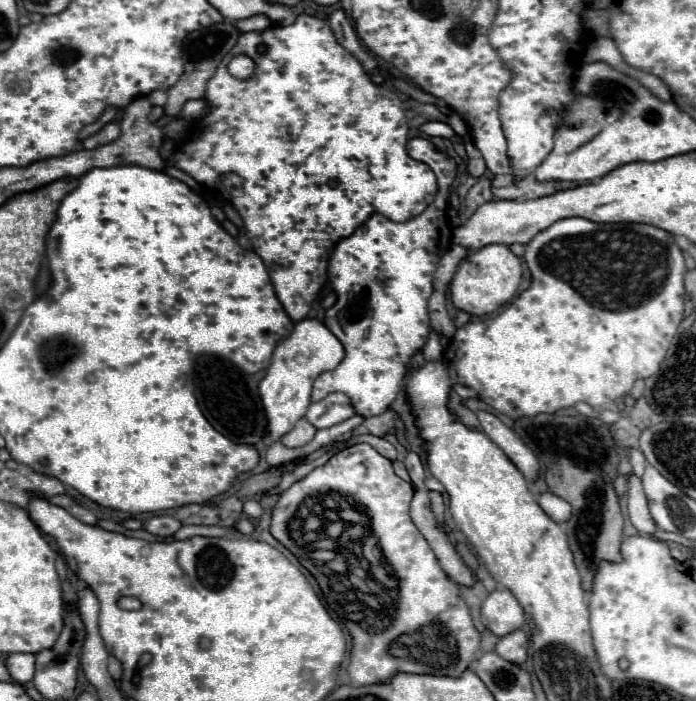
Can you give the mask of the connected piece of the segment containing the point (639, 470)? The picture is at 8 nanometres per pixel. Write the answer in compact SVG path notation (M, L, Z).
M629 450L629 462L633 466L633 474L637 478L641 478L643 476L643 470L647 466L647 460L643 458L643 452L641 450Z

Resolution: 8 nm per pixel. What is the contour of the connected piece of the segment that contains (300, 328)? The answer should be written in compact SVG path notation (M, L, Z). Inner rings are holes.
M305 318L303 322L295 324L293 332L277 344L271 366L267 368L267 374L259 384L259 394L269 420L269 436L265 438L265 444L279 440L295 426L299 418L305 416L307 406L311 404L311 388L315 378L323 374L323 370L333 370L341 360L343 344L323 322L319 322L317 318Z

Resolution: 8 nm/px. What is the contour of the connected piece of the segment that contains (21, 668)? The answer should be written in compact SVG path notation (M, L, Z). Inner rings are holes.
M21 652L21 654L11 654L7 658L7 668L11 672L11 678L17 684L27 684L31 682L33 674L35 674L35 654L29 652Z

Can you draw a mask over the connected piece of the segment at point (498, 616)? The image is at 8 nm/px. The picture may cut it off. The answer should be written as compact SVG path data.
M497 588L487 596L481 606L481 622L495 636L505 636L523 626L525 614L517 598L509 590Z

